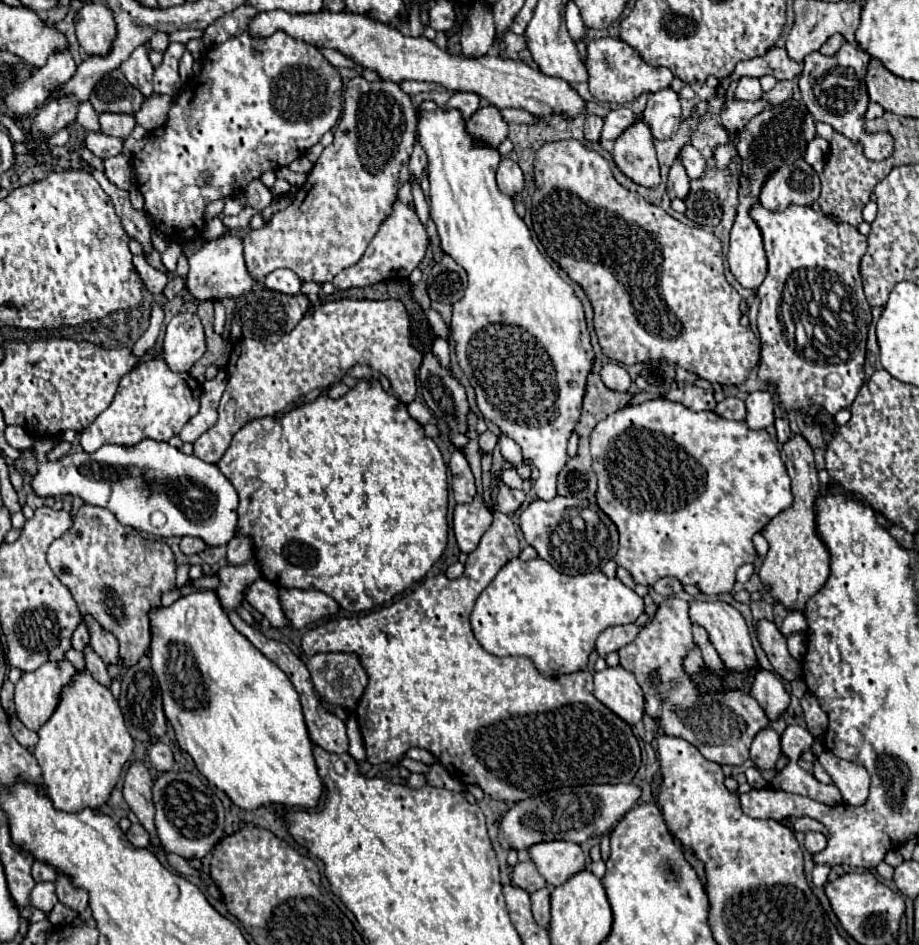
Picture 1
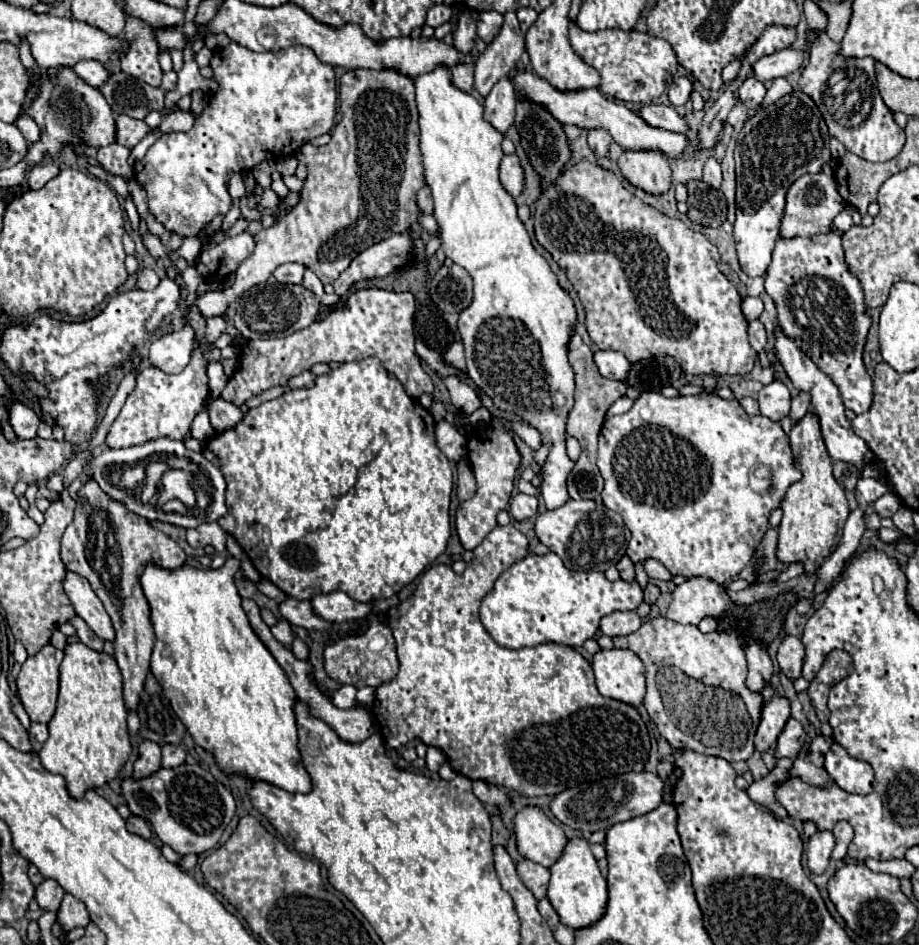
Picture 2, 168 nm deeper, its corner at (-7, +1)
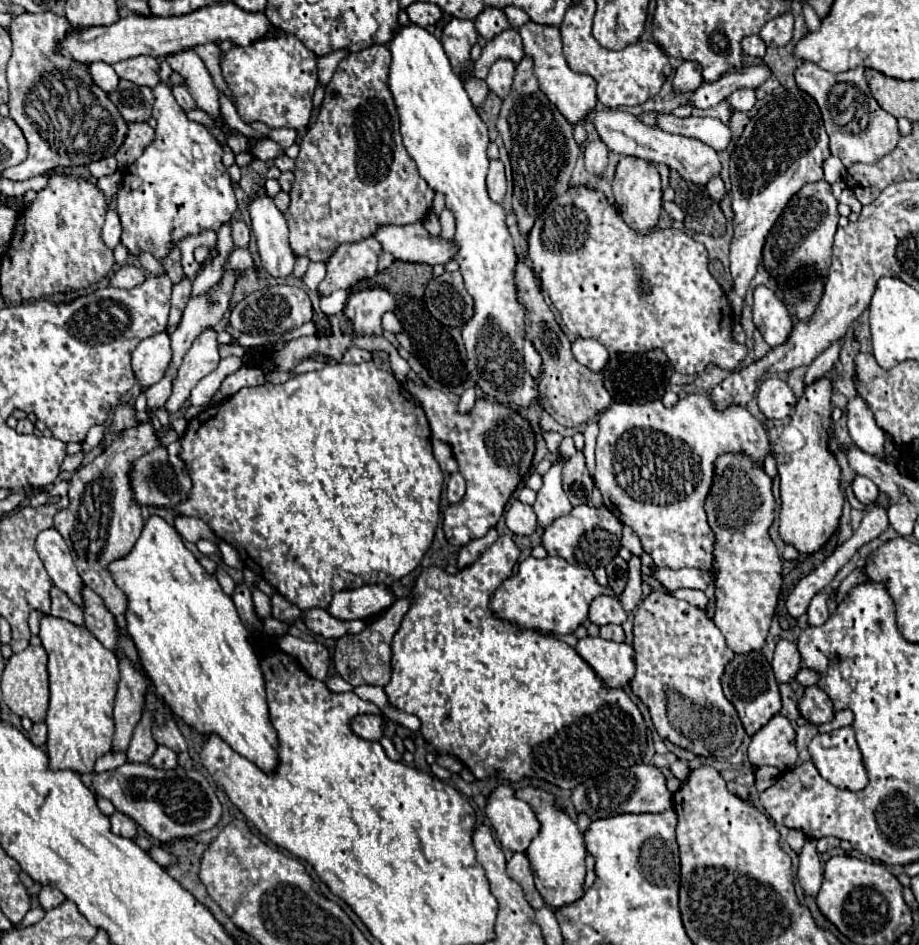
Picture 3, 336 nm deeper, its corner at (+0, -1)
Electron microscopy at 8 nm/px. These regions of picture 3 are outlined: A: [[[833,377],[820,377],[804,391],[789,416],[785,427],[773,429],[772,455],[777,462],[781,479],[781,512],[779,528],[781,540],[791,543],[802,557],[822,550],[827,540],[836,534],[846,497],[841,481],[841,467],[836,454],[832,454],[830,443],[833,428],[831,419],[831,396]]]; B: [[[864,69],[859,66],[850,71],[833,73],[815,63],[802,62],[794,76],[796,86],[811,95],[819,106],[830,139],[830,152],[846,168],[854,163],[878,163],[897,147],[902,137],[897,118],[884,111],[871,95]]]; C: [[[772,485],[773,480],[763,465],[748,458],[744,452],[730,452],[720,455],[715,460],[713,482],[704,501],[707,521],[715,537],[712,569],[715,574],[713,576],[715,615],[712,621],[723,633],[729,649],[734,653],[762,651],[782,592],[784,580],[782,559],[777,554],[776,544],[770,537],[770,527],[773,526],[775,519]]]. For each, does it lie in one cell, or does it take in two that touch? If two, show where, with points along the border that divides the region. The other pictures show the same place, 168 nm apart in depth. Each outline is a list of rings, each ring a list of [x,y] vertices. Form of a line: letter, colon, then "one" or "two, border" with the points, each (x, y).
A: one
B: one
C: one

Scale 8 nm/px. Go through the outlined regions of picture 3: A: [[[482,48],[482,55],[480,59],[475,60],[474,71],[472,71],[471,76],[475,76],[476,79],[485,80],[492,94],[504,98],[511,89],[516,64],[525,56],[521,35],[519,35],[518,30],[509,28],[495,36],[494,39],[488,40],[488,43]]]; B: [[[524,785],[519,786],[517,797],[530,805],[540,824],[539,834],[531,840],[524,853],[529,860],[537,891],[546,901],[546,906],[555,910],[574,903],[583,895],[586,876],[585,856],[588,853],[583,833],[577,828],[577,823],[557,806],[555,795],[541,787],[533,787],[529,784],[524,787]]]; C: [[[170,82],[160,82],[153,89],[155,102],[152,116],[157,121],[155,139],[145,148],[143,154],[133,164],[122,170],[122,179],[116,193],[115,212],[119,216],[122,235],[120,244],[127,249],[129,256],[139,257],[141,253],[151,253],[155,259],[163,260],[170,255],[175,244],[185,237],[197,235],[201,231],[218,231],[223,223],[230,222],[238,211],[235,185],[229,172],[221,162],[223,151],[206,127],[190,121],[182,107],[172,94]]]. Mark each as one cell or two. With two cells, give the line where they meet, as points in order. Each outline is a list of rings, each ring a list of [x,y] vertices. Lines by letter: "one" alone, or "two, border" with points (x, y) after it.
A: two, border (515, 64), (509, 58), (499, 58), (488, 69), (485, 79)
B: one
C: one

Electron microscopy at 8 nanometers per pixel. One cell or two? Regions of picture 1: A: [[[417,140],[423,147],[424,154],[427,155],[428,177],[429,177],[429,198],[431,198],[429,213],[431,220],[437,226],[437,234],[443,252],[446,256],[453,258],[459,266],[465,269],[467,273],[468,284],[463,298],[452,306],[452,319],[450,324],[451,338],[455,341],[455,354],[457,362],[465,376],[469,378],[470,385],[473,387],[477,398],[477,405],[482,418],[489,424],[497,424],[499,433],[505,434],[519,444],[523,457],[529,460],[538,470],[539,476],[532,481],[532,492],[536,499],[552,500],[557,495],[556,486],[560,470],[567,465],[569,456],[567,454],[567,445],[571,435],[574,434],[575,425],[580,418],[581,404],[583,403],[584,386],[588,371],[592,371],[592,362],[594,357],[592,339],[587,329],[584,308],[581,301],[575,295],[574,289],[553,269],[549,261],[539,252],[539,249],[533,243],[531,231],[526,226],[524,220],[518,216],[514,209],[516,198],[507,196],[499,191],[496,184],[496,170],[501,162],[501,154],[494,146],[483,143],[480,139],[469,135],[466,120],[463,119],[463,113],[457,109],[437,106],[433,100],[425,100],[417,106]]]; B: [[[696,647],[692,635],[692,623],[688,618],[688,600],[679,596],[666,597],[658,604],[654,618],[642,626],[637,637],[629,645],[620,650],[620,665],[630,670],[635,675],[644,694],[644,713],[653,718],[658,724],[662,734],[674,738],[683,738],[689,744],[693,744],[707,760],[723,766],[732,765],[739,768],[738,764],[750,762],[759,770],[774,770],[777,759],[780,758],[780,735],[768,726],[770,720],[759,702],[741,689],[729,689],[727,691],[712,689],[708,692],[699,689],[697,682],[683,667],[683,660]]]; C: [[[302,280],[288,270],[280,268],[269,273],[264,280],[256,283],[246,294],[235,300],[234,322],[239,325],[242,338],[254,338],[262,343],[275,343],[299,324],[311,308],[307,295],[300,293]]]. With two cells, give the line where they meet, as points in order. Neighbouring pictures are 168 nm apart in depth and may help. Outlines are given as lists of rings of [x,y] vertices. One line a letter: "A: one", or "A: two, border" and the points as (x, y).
A: one
B: two, border (768, 726), (764, 726), (752, 738), (749, 747), (749, 761)
C: two, border (260, 282), (268, 289), (290, 294), (300, 293)

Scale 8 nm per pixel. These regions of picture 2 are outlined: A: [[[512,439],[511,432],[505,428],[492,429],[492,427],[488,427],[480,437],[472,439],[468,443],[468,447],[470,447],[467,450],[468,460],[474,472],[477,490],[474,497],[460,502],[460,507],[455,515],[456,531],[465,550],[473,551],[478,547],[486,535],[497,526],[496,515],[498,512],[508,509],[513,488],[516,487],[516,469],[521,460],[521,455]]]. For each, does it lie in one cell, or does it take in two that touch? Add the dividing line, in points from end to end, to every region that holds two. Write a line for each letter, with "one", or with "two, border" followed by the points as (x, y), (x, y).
A: one

